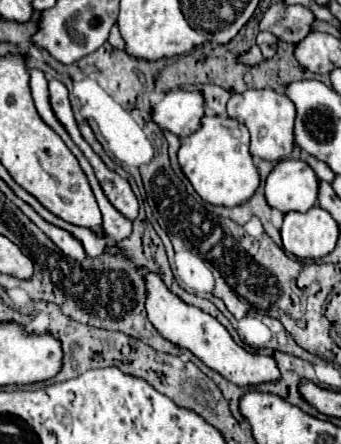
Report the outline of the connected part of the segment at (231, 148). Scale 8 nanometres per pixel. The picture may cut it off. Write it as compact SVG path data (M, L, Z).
M206 106L204 110L200 128L188 138L182 138L178 148L180 170L190 180L198 196L202 196L202 200L218 206L238 206L248 200L260 184L258 170L248 152L250 134L243 124L231 119L227 112L226 116L216 116Z

